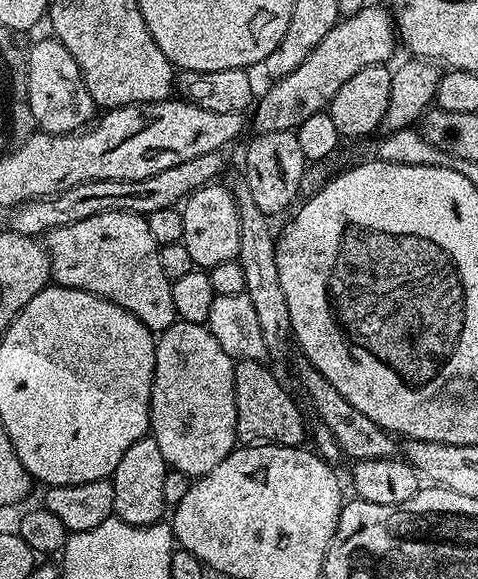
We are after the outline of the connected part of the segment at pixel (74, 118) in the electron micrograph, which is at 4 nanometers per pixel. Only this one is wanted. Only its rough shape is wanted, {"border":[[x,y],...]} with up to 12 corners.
{"border":[[55,36],[27,47],[28,107],[46,134],[75,134],[98,107]]}

